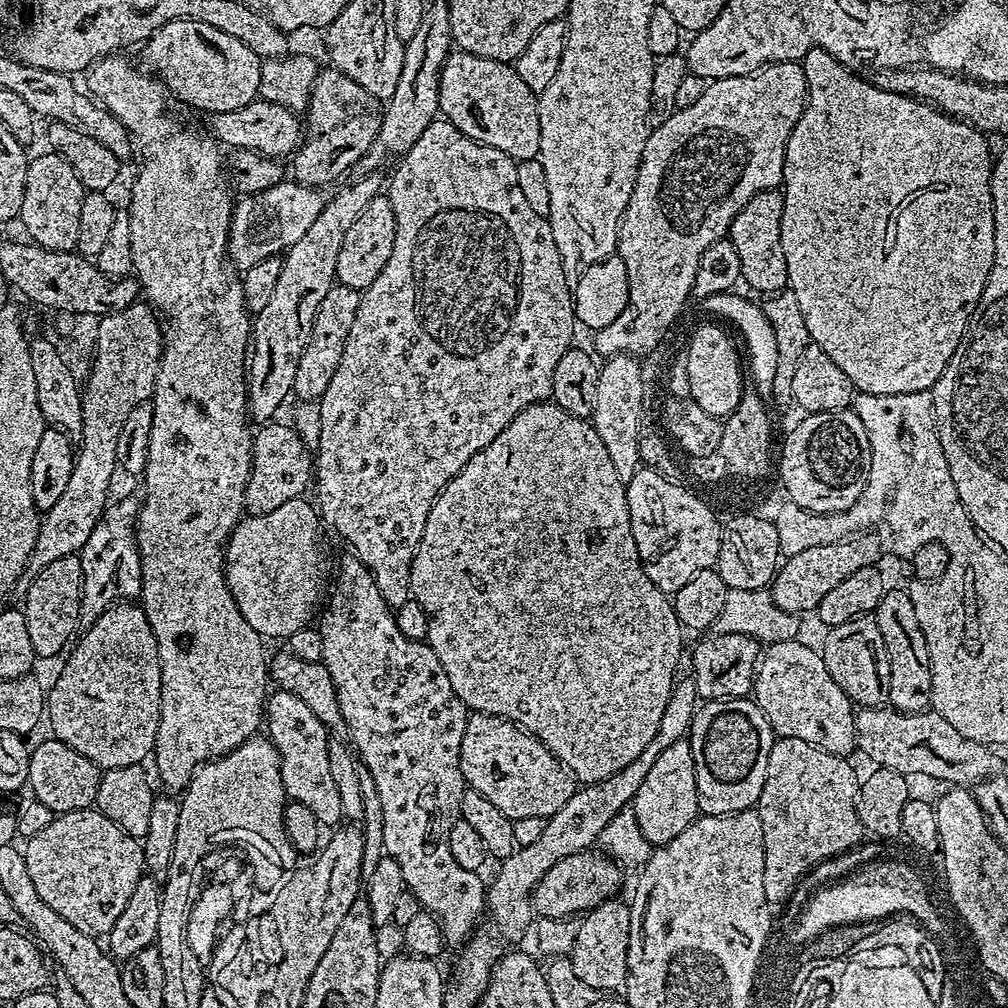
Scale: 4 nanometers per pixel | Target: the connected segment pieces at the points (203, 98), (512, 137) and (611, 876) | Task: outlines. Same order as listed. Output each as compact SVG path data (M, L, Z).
M175 20L166 22L158 28L155 34L147 41L146 47L156 63L159 79L165 89L172 92L178 99L189 104L192 108L201 108L204 114L213 112L225 112L226 110L238 110L246 106L260 94L260 57L250 50L238 38L230 38L230 34L222 34L218 26L206 26L206 22L194 22L193 20Z
M459 50L449 52L440 71L439 115L449 120L458 130L462 130L462 134L474 138L479 144L494 146L494 150L502 150L502 154L506 154L512 160L519 162L539 157L538 96L530 90L530 86L526 86L526 82L522 82L522 78L518 78L511 63L482 58Z
M589 850L570 854L570 858L562 858L546 874L542 874L542 882L532 891L532 906L537 917L545 916L551 920L566 920L587 914L604 900L611 900L620 888L621 865L611 856L600 850Z

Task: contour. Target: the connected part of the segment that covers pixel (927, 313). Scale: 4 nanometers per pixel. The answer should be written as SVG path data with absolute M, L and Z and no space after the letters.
M809 52L802 61L802 67L808 83L808 102L786 142L782 185L782 254L786 254L788 288L802 306L809 341L826 350L826 355L841 368L842 374L850 378L857 393L929 391L934 382L938 382L942 370L946 370L954 350L958 350L958 342L962 342L968 320L982 298L982 290L994 262L994 210L990 194L993 153L988 153L985 133L955 120L927 102L902 94L890 94L872 83L871 79L855 76L851 67L840 64L829 52Z

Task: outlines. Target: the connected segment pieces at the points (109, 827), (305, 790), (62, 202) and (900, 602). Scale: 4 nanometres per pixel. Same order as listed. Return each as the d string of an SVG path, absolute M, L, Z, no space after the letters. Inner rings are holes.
M92 808L59 813L46 830L27 837L25 844L26 870L30 870L34 890L38 890L42 902L82 934L97 938L107 937L146 872L141 841Z
M279 690L273 691L266 701L266 736L280 755L282 786L286 786L289 801L306 806L306 810L314 814L314 818L321 826L336 823L339 825L344 820L344 815L342 814L342 798L338 798L334 777L330 775L330 754L328 753L330 733L322 722L318 722L316 715L310 711L310 706L306 706L306 702L302 702L302 698L294 694Z
M45 150L41 156L33 155L26 170L26 194L22 198L19 223L24 223L27 239L43 248L71 252L78 242L78 222L82 215L85 189L74 174L74 166L58 153Z
M885 591L878 602L874 619L882 630L882 642L886 642L886 654L890 658L890 690L887 703L897 712L922 712L932 703L932 671L926 638L918 626L914 614L914 602L907 591Z

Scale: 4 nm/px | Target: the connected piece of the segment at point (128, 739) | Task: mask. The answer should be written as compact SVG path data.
M117 602L83 632L75 641L76 649L74 644L67 653L64 669L46 692L46 724L52 727L51 735L78 750L78 754L86 754L102 770L144 764L156 747L162 698L162 666L154 630L139 603Z

